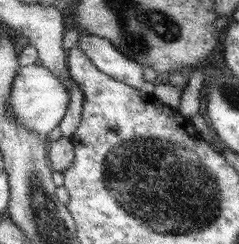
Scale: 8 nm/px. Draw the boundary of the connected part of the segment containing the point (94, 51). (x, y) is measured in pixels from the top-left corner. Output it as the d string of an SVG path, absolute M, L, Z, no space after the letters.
M81 33L77 45L101 72L140 91L153 92L155 85L145 81L144 68L137 61L123 55L107 38Z

